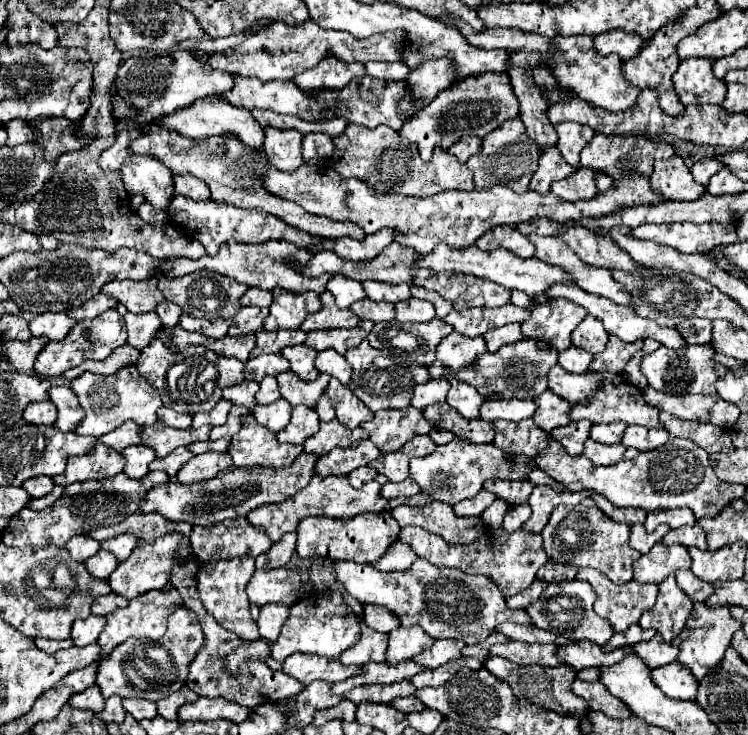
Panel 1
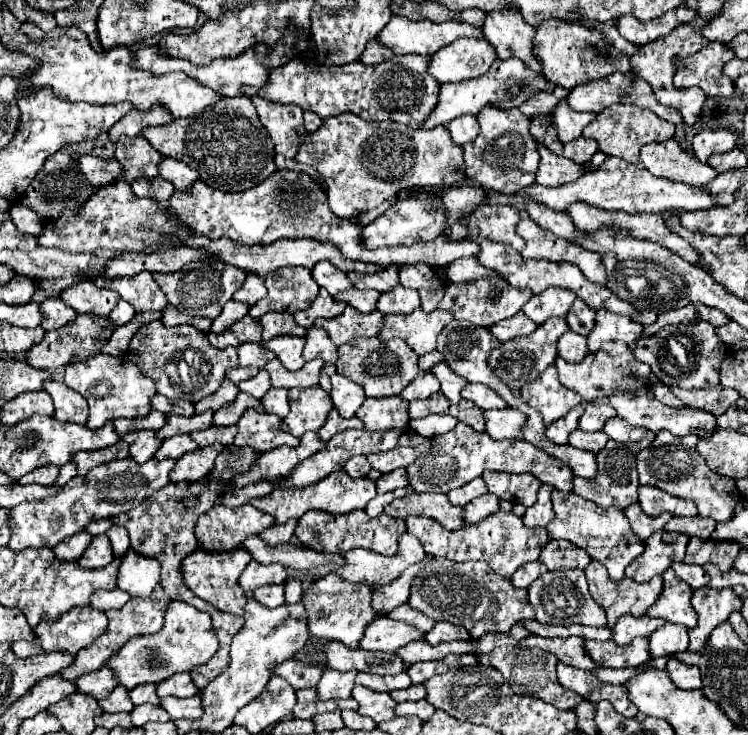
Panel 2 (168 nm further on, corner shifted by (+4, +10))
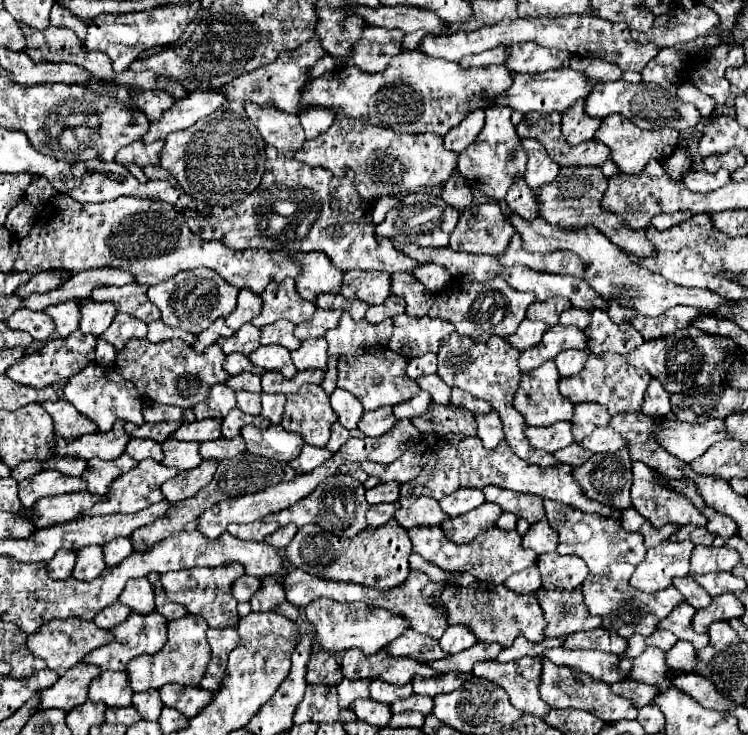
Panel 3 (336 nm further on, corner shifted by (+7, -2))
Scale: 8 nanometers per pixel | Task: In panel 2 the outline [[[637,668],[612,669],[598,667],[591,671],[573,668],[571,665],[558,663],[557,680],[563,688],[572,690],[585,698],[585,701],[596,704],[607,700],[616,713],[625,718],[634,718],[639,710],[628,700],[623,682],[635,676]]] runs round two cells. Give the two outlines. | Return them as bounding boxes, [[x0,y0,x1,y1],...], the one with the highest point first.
[[557,663,639,718],[591,666,637,685]]

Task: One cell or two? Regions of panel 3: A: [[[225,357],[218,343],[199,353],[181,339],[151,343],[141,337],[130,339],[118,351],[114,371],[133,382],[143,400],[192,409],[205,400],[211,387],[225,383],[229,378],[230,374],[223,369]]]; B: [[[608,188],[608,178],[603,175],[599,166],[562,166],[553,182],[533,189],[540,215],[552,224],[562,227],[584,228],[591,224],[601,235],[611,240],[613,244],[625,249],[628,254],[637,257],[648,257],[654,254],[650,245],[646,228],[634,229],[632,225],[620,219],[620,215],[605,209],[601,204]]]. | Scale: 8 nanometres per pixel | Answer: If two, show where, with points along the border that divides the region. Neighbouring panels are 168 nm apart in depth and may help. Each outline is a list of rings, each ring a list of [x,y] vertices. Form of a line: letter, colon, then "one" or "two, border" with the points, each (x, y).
A: one
B: one

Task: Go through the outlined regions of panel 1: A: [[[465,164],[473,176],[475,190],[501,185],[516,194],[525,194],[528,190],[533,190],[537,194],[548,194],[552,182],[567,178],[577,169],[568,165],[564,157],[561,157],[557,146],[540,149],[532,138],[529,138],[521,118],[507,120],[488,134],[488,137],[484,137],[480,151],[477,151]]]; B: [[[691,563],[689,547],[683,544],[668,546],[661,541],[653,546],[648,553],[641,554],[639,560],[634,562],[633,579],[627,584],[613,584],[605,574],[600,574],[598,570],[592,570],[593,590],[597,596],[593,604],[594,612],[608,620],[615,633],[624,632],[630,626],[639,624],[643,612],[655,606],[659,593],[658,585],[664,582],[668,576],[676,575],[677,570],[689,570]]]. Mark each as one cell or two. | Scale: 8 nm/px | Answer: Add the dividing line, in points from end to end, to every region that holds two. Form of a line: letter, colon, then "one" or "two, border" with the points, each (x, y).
A: two, border (542, 149), (536, 169), (529, 181), (529, 189)
B: two, border (633, 579), (640, 583), (655, 583), (657, 585)

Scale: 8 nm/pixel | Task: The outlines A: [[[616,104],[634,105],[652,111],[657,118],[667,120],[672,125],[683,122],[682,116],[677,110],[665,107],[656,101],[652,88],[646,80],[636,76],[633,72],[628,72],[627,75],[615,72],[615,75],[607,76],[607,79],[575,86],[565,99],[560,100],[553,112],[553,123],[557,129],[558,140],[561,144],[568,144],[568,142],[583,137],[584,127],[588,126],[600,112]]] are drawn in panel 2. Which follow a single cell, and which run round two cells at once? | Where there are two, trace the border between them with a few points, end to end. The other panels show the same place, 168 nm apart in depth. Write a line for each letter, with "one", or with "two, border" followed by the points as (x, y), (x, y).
A: two, border (565, 99), (564, 101), (573, 111), (592, 111), (597, 114)

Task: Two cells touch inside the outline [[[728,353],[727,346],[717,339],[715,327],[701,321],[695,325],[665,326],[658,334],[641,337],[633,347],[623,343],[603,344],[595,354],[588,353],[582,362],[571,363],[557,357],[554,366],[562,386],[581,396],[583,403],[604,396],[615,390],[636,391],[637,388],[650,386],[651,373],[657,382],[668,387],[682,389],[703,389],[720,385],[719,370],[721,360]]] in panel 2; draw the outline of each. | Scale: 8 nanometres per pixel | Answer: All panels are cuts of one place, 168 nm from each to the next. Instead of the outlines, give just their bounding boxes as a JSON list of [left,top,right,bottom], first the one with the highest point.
[[632,321,728,389],[554,343,651,403]]

